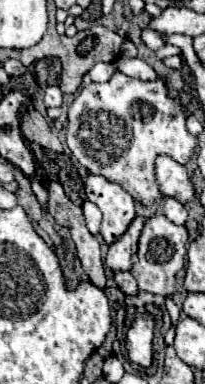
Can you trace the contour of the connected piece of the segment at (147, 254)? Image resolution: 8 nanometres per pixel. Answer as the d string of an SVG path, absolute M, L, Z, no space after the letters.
M157 214L145 222L141 238L139 238L139 260L131 268L131 274L137 280L141 292L159 294L165 298L173 296L177 292L177 278L175 276L185 266L187 242L189 242L187 228L173 224L163 214Z

